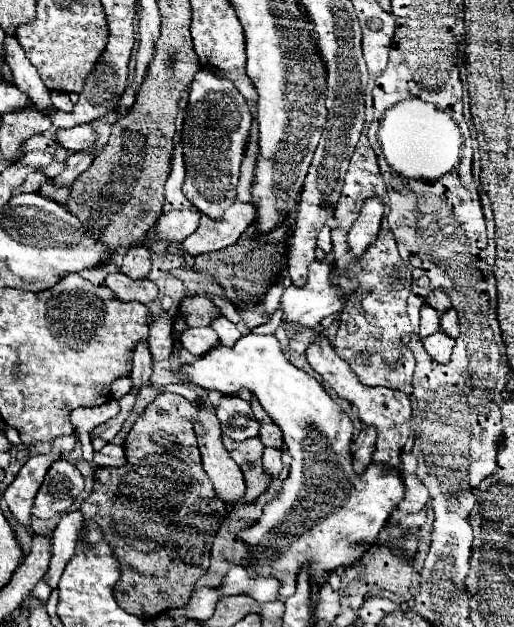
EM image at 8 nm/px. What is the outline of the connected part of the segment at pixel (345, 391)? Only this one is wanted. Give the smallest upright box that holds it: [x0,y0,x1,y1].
[307,331,411,471]

